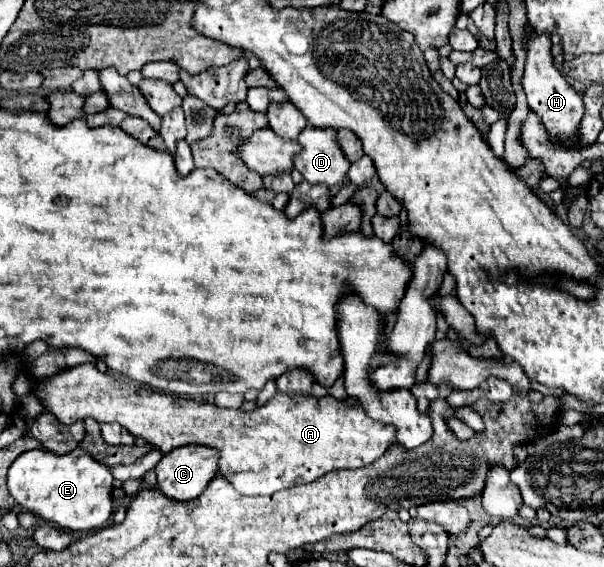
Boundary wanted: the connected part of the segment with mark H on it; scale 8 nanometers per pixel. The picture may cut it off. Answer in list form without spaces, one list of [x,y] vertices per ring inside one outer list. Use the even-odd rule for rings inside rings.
[[[526,28],[530,38],[528,38],[528,46],[526,46],[526,68],[524,68],[524,76],[522,76],[522,88],[526,92],[528,106],[532,112],[536,112],[550,136],[552,144],[558,144],[562,148],[580,148],[580,136],[578,136],[578,128],[580,128],[580,118],[584,116],[584,106],[578,104],[582,102],[582,96],[566,82],[566,78],[552,66],[552,42],[548,36],[540,36],[536,34],[532,28]]]

